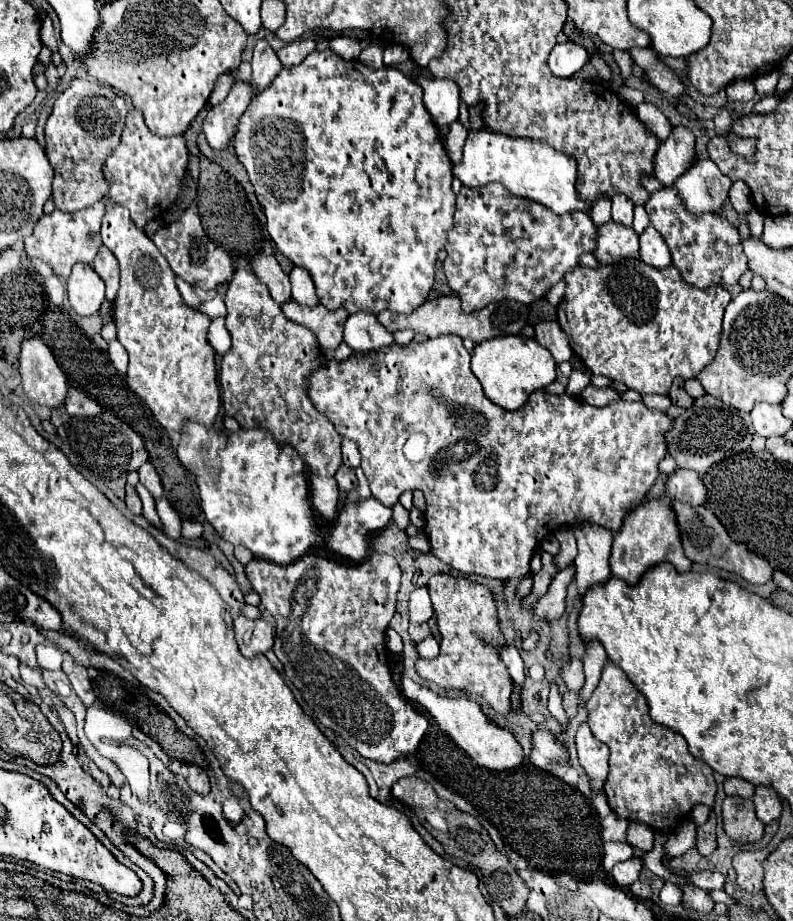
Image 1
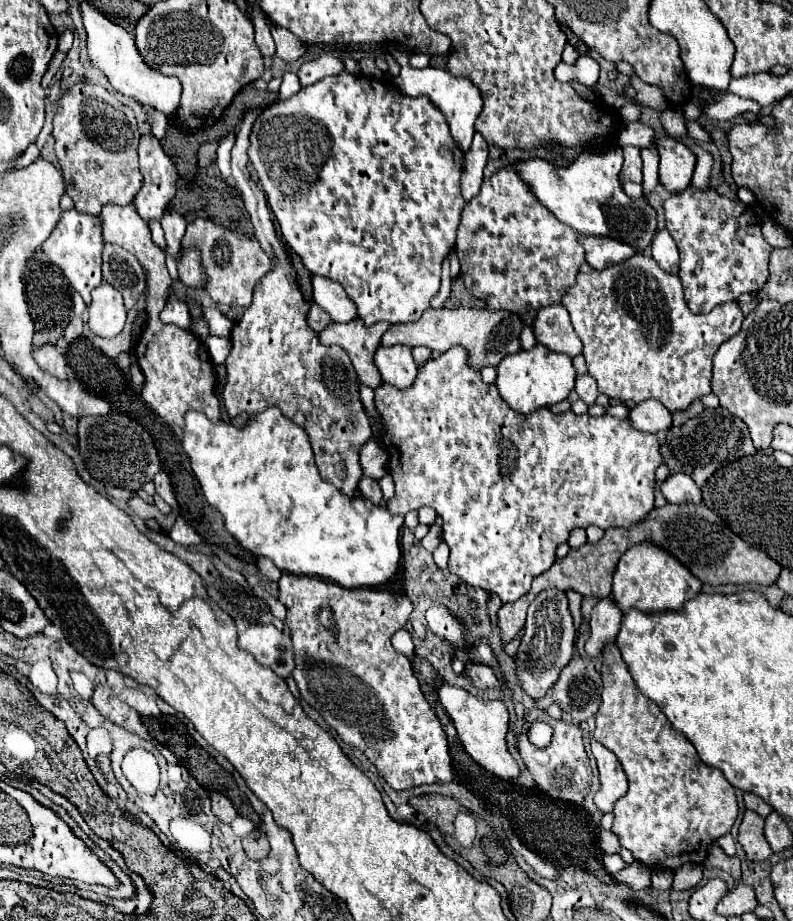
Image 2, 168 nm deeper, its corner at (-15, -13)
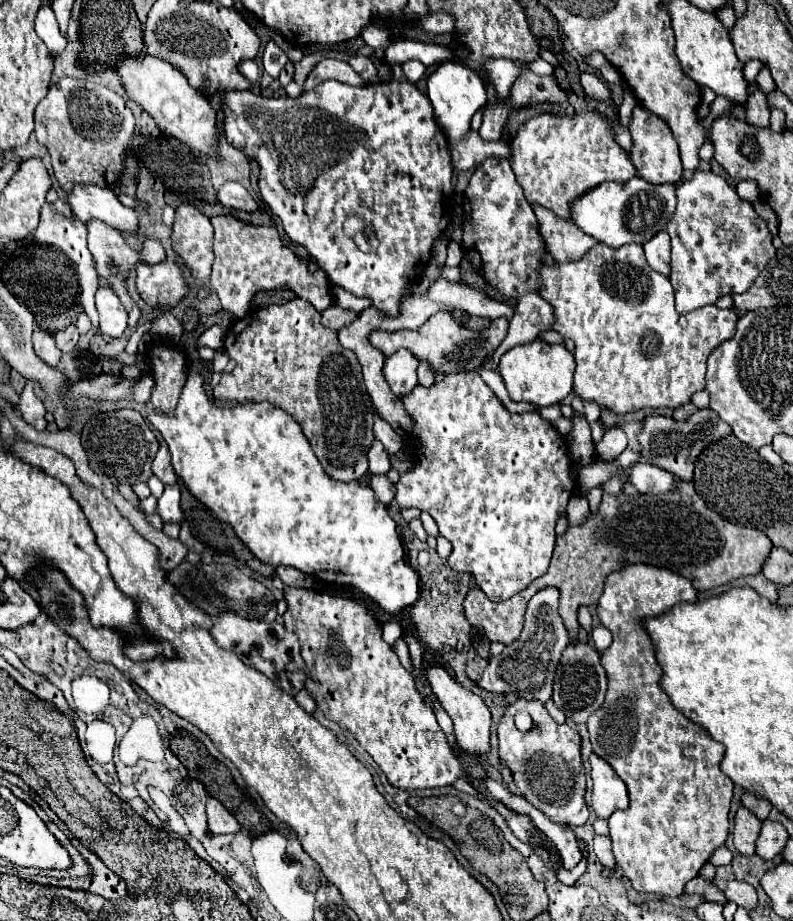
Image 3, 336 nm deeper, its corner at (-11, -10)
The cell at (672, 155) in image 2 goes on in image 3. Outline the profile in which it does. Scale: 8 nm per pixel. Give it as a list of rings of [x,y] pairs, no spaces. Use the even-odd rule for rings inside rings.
[[[636,105],[634,111],[632,111],[628,131],[632,135],[630,161],[636,167],[636,175],[640,175],[642,179],[648,179],[648,183],[656,183],[656,185],[660,185],[660,183],[680,183],[682,163],[680,163],[676,141],[672,139],[672,131],[668,131],[668,125],[660,117],[652,115],[648,109]]]

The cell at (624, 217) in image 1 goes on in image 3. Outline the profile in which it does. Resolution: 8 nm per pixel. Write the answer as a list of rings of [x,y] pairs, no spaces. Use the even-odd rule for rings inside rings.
[[[574,111],[574,115],[544,113],[528,119],[510,141],[510,165],[528,203],[550,209],[566,221],[572,217],[570,205],[576,197],[604,181],[626,183],[636,175],[628,153],[614,141],[606,119],[592,111]]]

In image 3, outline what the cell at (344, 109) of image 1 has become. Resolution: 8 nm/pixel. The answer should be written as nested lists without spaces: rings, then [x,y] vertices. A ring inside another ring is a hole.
[[[324,81],[300,99],[266,99],[250,89],[216,91],[212,97],[220,97],[226,141],[258,161],[260,195],[280,217],[286,235],[308,249],[334,285],[370,297],[376,309],[396,315],[400,301],[412,291],[416,273],[428,265],[432,243],[446,231],[454,213],[448,141],[436,123],[430,99],[410,81],[366,87]],[[364,229],[372,229],[380,241],[372,253],[362,253],[354,243],[354,235]]]

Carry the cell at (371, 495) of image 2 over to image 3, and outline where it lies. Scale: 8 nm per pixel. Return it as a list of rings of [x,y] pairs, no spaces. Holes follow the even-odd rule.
[[[374,475],[370,481],[370,487],[376,493],[376,499],[382,501],[384,505],[388,505],[396,495],[396,487],[392,485],[392,481],[386,475]]]

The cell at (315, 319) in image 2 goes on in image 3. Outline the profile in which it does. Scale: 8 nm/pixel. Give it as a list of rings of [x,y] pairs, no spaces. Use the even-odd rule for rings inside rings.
[[[336,305],[328,307],[326,311],[322,311],[322,323],[324,323],[324,327],[334,329],[334,331],[340,331],[342,327],[350,325],[356,317],[358,317],[356,311],[344,311],[342,307],[336,307]]]

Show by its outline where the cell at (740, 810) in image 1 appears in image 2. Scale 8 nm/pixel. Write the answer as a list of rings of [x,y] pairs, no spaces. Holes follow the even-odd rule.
[[[746,810],[744,818],[742,818],[738,842],[742,844],[746,858],[750,862],[762,862],[772,856],[772,848],[768,846],[768,842],[764,838],[764,818],[760,818],[752,810]]]

